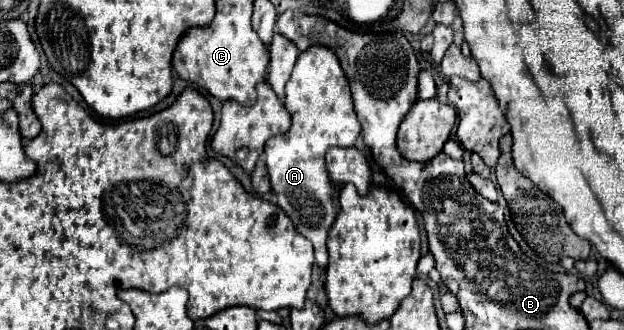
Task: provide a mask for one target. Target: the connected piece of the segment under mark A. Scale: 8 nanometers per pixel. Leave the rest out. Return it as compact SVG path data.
M312 45L298 57L286 85L284 105L292 115L292 127L282 135L282 141L280 137L272 137L266 143L264 161L278 205L292 219L296 231L312 241L316 263L324 269L328 263L326 235L340 211L336 201L340 187L332 185L324 155L330 147L352 147L360 135L350 85L332 51Z

